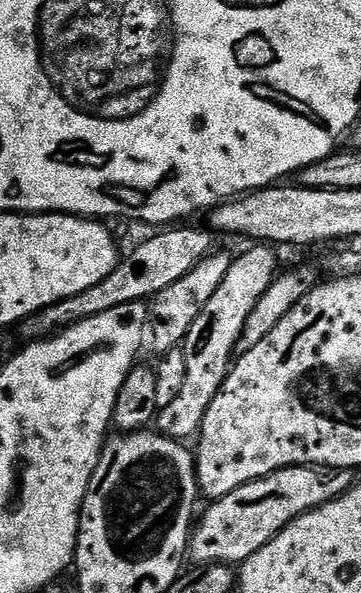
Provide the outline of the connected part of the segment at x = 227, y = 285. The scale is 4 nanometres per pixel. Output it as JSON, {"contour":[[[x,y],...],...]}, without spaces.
{"contour":[[[249,247],[253,248],[234,259],[231,270],[227,270],[227,278],[223,278],[219,290],[215,290],[211,302],[207,302],[205,311],[199,314],[199,318],[195,318],[195,326],[191,326],[185,336],[183,351],[187,358],[187,378],[183,390],[179,398],[171,402],[171,406],[158,411],[155,421],[156,431],[167,438],[189,442],[189,439],[192,441],[200,433],[207,406],[215,402],[215,394],[221,392],[223,382],[229,376],[243,326],[247,326],[247,318],[251,310],[255,310],[255,302],[267,294],[278,275],[277,256],[273,253],[276,251],[272,247]]]}

